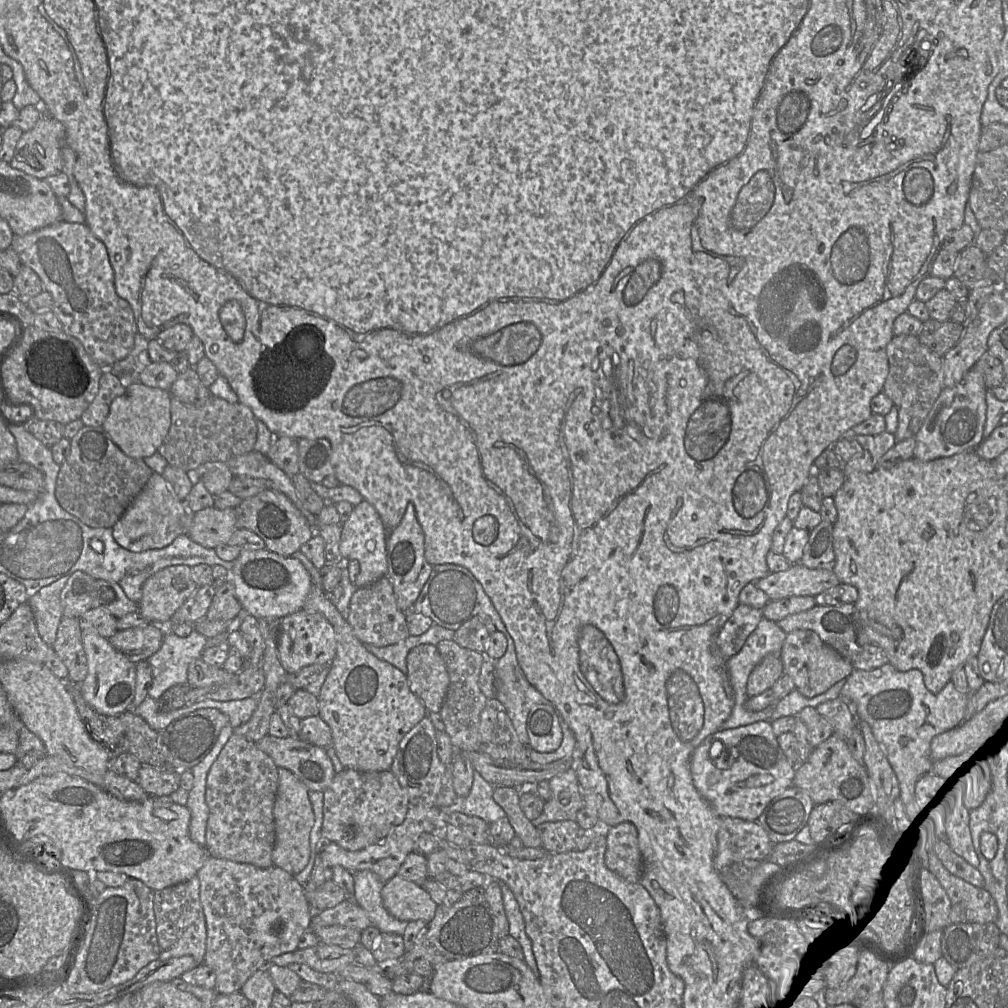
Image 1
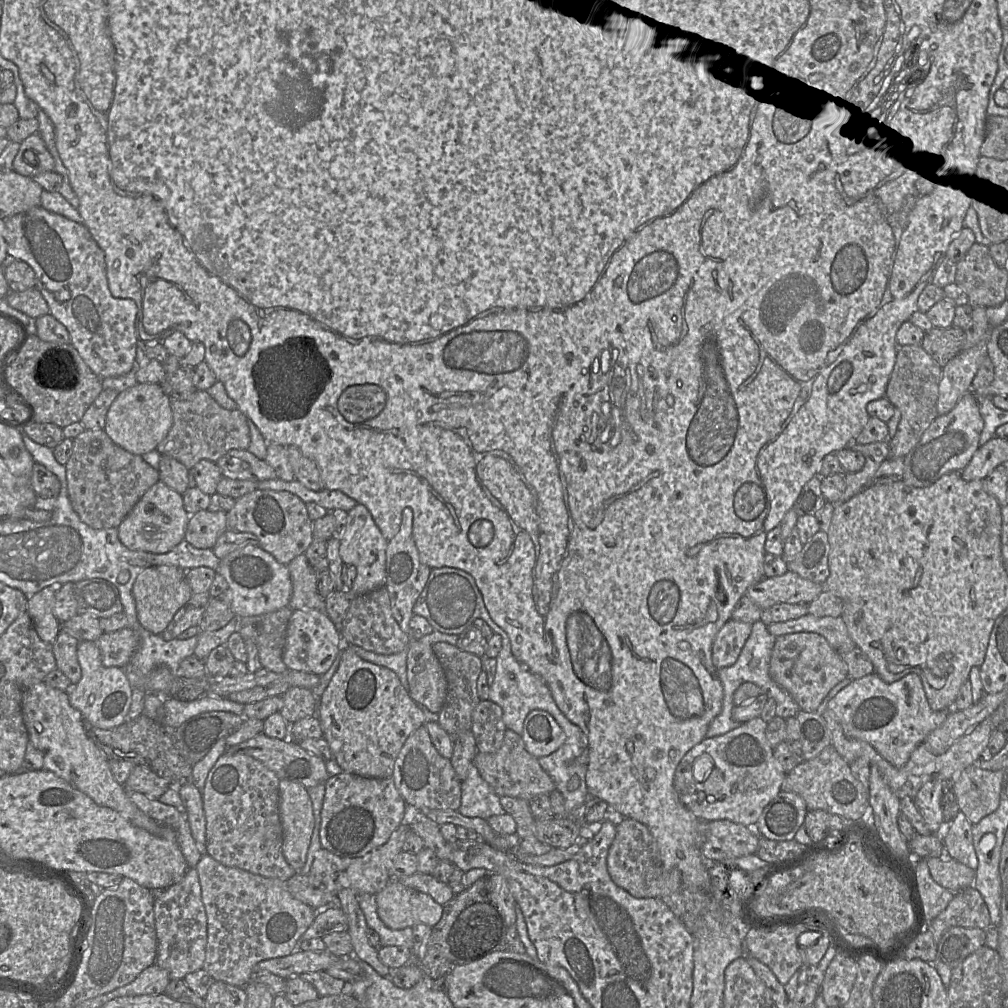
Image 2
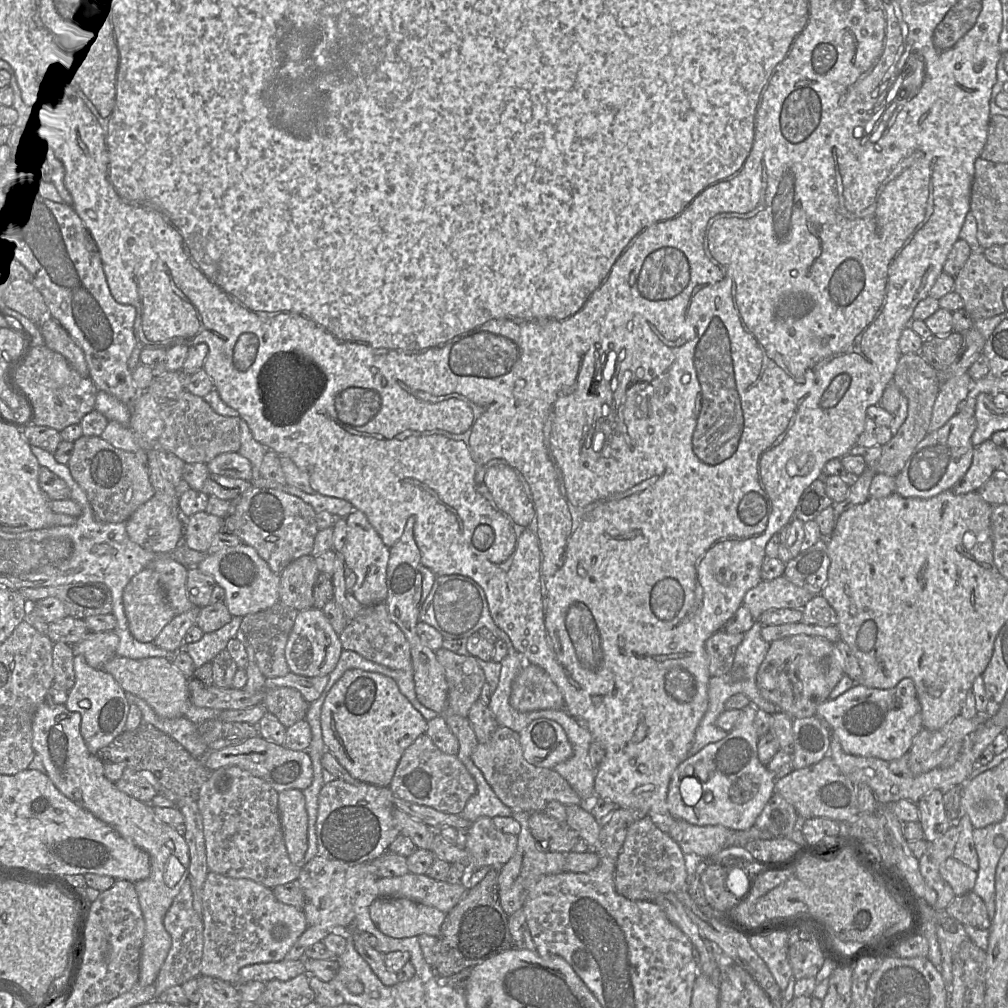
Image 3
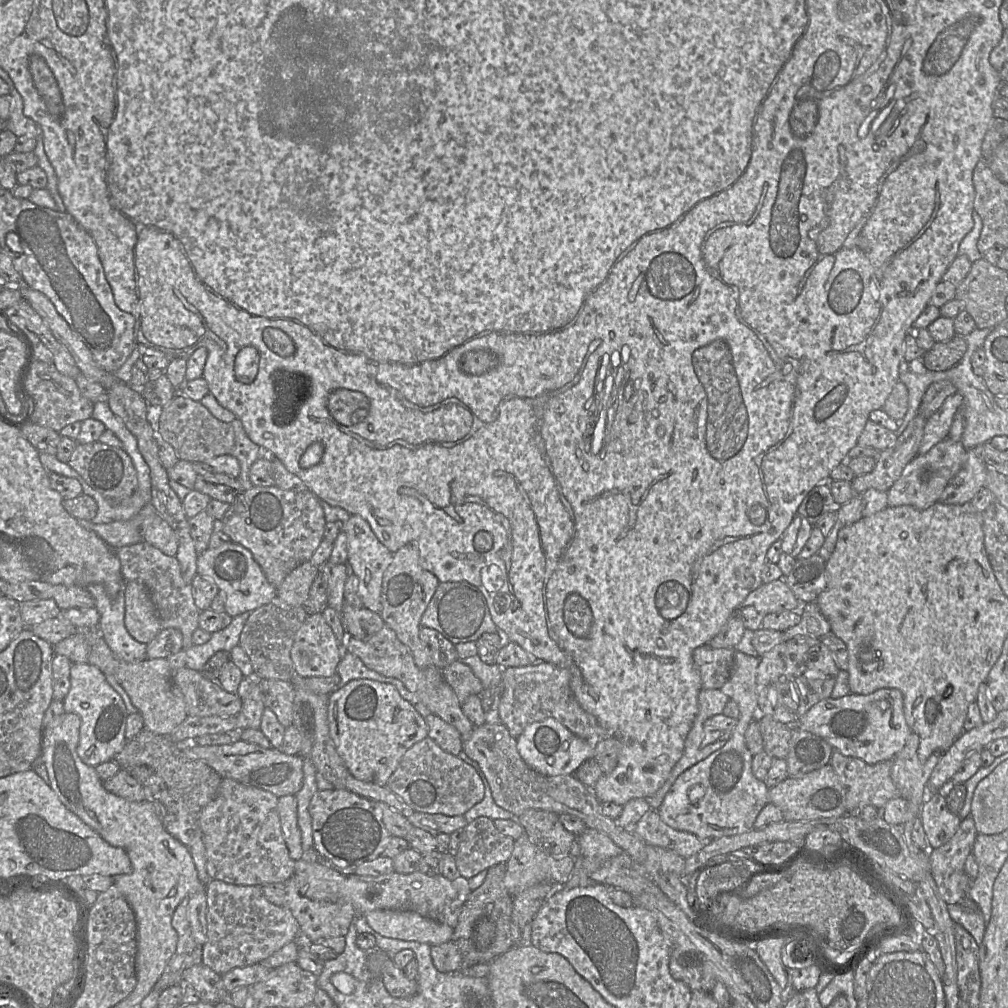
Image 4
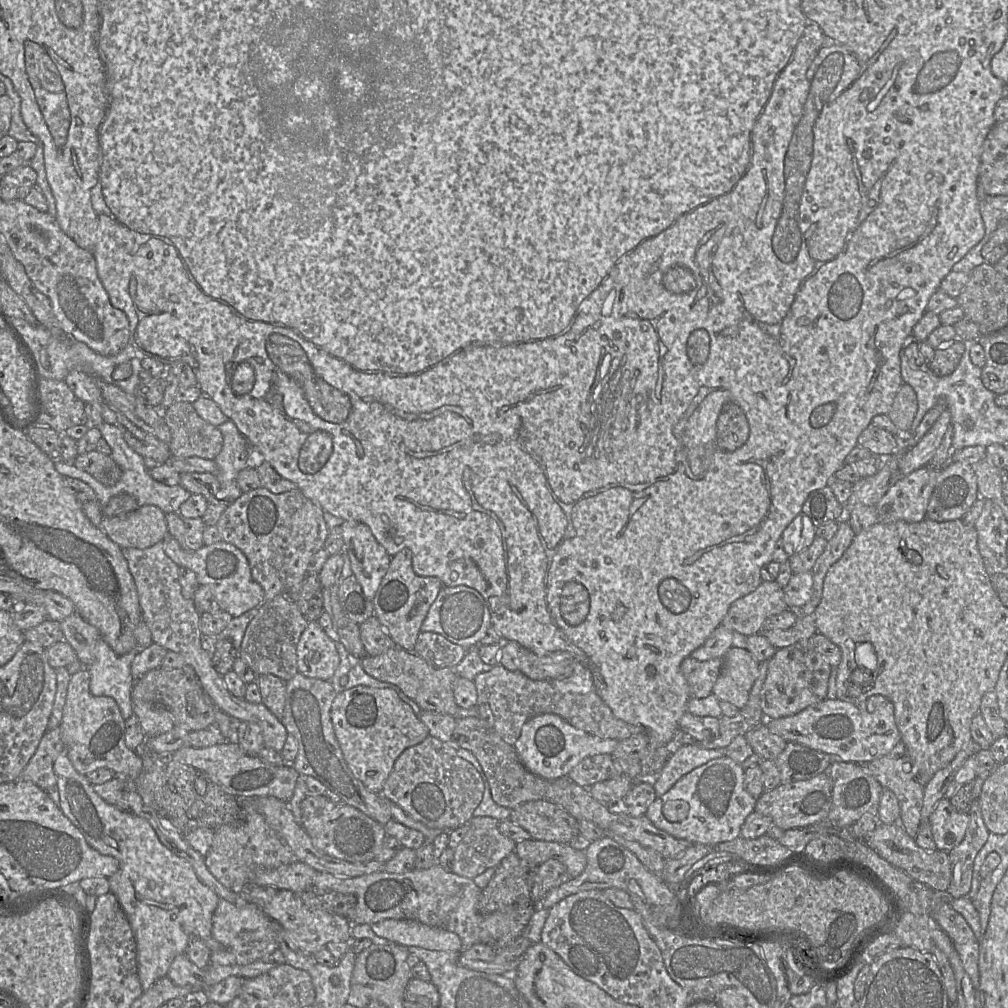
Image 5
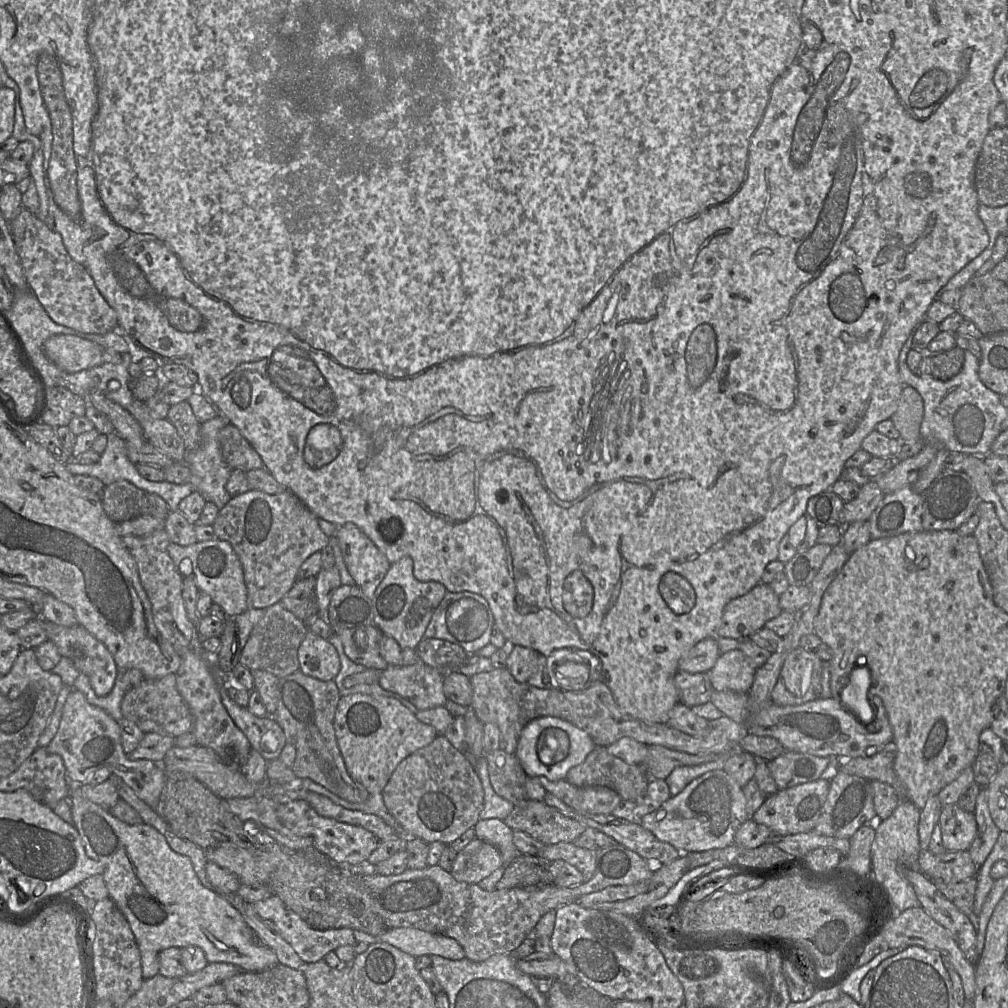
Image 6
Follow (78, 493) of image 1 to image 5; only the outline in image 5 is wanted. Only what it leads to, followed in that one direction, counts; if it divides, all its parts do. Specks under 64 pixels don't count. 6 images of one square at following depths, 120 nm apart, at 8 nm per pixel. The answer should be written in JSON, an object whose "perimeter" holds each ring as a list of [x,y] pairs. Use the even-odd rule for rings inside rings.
{"perimeter":[[[97,450],[86,454],[78,454],[73,465],[91,474],[105,486],[115,485],[122,477],[122,470],[111,456]]]}

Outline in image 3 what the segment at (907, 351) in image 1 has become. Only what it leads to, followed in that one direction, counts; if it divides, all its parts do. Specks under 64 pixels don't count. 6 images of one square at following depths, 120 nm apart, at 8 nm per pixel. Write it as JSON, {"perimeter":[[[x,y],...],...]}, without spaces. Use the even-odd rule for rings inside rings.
{"perimeter":[[[920,353],[902,354],[893,382],[908,400],[908,415],[898,432],[882,446],[882,455],[877,461],[875,470],[876,474],[882,473],[896,478],[917,445],[929,433],[933,407],[940,390],[939,372],[927,363]]]}

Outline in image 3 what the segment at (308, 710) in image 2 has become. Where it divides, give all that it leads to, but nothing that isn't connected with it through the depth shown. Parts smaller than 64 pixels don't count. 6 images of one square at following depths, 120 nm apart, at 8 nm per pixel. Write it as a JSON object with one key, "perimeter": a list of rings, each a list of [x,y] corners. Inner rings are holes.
{"perimeter":[[[289,687],[265,689],[262,703],[286,729],[304,720],[309,707],[301,693]]]}

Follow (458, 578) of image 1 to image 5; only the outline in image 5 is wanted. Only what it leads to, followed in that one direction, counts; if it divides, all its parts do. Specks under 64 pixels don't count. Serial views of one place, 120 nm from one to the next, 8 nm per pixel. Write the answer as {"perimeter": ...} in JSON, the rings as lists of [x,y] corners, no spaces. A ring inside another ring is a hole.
{"perimeter":[[[460,585],[455,587],[443,586],[435,601],[429,608],[421,631],[435,632],[442,635],[452,643],[468,650],[480,646],[480,641],[491,626],[490,611],[481,594],[475,589]]]}

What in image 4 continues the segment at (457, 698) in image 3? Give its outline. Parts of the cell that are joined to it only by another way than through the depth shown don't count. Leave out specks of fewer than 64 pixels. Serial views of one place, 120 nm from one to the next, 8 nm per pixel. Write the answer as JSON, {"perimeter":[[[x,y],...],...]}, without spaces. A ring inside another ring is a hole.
{"perimeter":[[[457,659],[441,670],[443,678],[453,689],[460,704],[471,695],[481,695],[484,687],[472,669]]]}

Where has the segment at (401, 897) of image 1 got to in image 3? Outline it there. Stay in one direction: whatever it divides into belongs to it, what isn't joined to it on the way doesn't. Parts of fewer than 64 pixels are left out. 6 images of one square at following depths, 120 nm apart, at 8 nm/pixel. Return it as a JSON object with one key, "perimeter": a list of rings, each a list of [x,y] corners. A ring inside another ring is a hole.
{"perimeter":[[[378,897],[369,906],[369,913],[379,930],[393,938],[421,934],[437,937],[447,915],[410,899],[385,897]]]}

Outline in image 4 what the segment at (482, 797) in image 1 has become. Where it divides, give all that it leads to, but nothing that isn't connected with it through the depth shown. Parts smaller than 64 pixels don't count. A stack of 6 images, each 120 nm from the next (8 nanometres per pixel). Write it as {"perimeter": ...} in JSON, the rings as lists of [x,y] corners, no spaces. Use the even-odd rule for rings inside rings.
{"perimeter":[[[461,751],[458,757],[475,769],[484,785],[484,798],[463,815],[468,823],[482,816],[488,817],[492,820],[516,819],[511,812],[501,808],[495,803],[488,780],[479,765],[469,758],[464,751]]]}

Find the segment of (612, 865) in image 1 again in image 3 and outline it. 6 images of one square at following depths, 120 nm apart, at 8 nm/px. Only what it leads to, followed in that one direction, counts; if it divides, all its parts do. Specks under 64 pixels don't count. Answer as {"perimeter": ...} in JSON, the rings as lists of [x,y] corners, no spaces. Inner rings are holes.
{"perimeter":[[[640,816],[628,829],[618,855],[614,883],[617,892],[630,900],[655,901],[663,893],[687,891],[690,858],[649,816]]]}

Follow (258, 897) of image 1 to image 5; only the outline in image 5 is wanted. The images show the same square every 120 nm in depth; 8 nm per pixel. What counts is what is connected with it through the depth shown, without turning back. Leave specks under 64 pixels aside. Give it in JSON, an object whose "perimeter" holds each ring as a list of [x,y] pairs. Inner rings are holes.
{"perimeter":[[[220,899],[212,917],[212,936],[221,948],[211,952],[209,965],[245,965],[279,948],[279,923],[255,903],[248,902],[238,907]]]}

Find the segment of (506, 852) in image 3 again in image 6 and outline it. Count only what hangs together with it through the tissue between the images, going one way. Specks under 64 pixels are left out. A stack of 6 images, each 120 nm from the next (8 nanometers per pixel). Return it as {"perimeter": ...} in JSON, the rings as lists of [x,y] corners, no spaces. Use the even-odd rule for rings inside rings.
{"perimeter":[[[476,837],[457,853],[450,873],[459,882],[478,884],[503,866],[499,850]]]}

